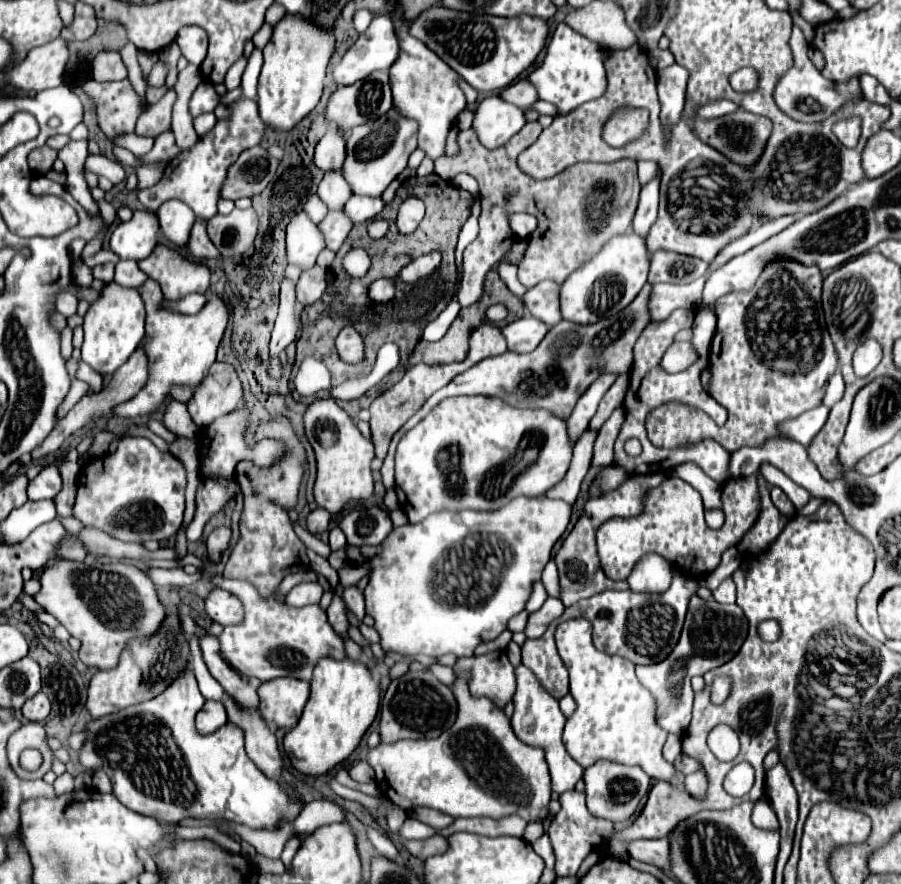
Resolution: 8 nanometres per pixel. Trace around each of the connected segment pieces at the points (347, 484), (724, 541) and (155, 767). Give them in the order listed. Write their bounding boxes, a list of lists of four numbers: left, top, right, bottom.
[[303,398,375,514],[597,476,759,580],[79,666,303,830]]

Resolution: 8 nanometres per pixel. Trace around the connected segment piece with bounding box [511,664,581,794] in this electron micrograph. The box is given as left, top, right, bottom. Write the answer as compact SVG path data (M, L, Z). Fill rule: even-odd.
M521 664L515 668L515 676L517 676L517 690L513 696L513 704L515 704L515 712L511 718L513 732L521 742L545 750L545 758L547 758L549 772L551 772L551 788L557 794L563 794L563 792L575 788L575 784L581 780L581 766L569 756L569 752L565 750L565 744L561 740L565 716L559 710L559 702L541 688L541 684L537 682L537 678L533 676L531 670L527 670Z

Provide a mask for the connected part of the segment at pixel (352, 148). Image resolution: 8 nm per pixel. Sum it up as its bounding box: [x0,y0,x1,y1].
[343,106,417,196]

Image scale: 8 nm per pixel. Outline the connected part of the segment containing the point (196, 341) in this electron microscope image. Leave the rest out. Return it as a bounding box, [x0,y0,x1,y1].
[129,280,229,416]

